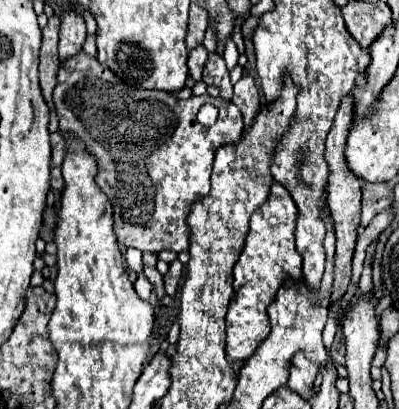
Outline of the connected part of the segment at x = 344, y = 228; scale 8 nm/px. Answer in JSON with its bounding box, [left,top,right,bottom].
[324,97,362,303]

